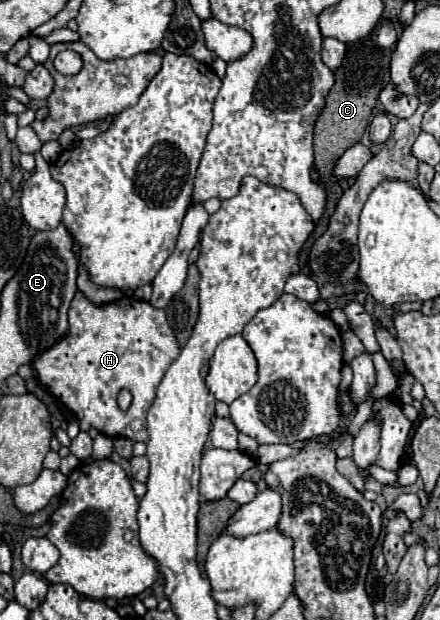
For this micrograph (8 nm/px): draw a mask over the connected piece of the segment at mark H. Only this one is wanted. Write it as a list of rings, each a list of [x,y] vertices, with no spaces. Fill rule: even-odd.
[[[77,291],[69,307],[67,335],[41,353],[33,361],[33,367],[39,383],[77,415],[81,431],[95,427],[109,437],[127,437],[147,443],[147,409],[155,399],[157,385],[179,351],[179,341],[163,309],[155,309],[147,301],[131,295],[123,295],[113,303],[95,305]],[[121,389],[129,389],[133,395],[129,411],[119,411],[117,407],[117,393]],[[135,421],[141,421],[141,429],[137,431],[133,429]]]

